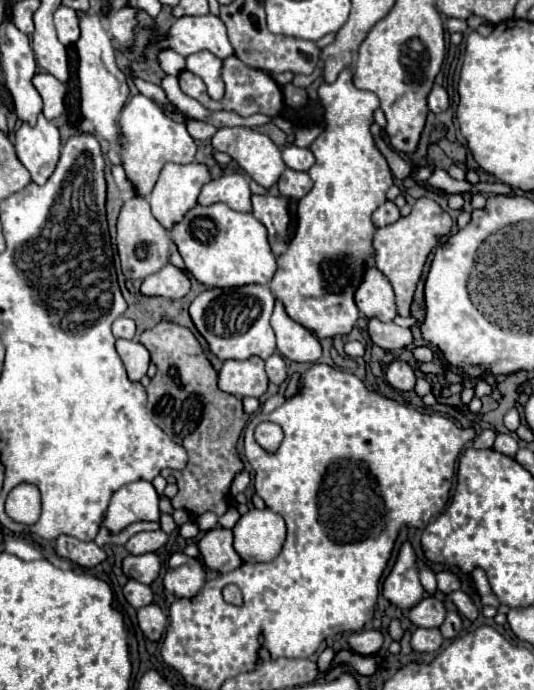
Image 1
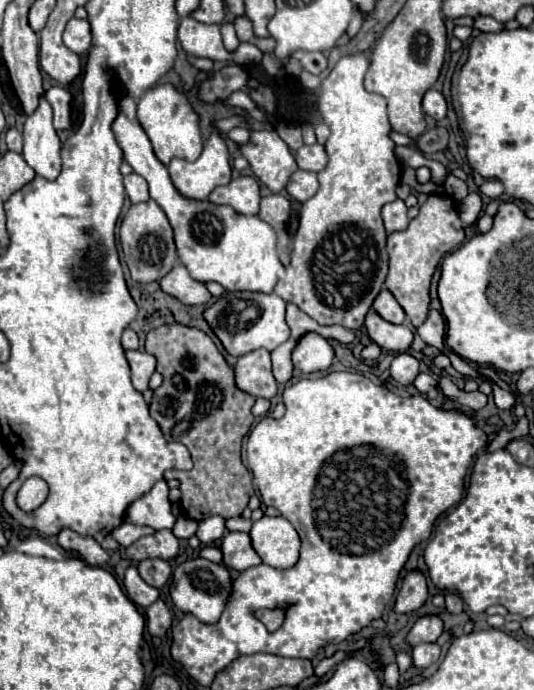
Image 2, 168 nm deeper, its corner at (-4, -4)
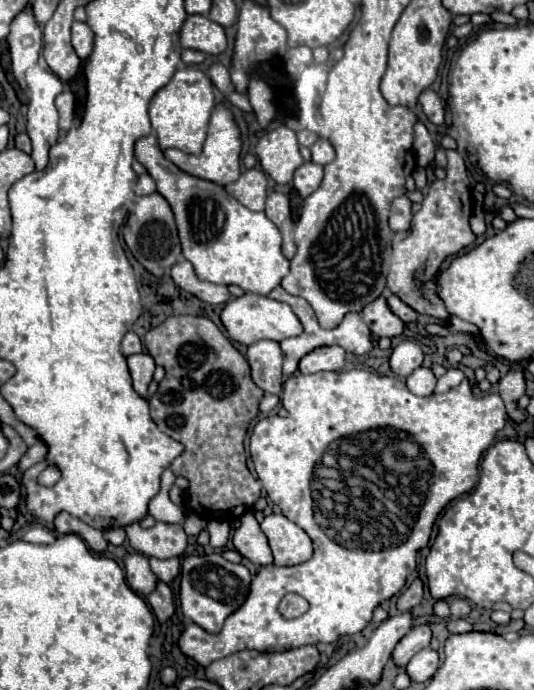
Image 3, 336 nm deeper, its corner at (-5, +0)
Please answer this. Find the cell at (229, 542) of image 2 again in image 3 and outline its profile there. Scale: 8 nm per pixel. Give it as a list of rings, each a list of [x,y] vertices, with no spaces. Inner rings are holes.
[[[252,510],[240,518],[240,526],[234,530],[232,542],[238,548],[238,552],[256,566],[272,564],[272,550],[268,546],[268,538],[262,532]]]

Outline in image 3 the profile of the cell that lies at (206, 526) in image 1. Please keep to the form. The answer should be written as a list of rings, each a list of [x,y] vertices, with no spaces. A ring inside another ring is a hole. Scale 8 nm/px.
[[[224,520],[208,522],[208,532],[210,532],[210,544],[214,548],[224,548],[230,540],[230,524]]]

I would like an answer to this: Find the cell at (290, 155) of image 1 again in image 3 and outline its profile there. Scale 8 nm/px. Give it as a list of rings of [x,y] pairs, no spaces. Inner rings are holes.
[[[320,138],[312,148],[312,162],[316,162],[316,164],[328,164],[328,162],[332,162],[334,160],[334,148],[332,148],[332,144],[328,142],[328,140],[324,140],[324,138]]]

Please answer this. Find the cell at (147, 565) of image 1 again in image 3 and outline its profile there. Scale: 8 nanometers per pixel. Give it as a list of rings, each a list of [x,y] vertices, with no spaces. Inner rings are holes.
[[[150,558],[152,572],[158,576],[162,582],[172,582],[180,574],[180,558],[170,558],[170,560],[160,560],[160,558]]]

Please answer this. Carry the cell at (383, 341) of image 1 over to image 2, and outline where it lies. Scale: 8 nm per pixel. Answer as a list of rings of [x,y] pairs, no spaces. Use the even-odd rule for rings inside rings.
[[[369,310],[365,318],[369,338],[387,352],[407,352],[413,342],[413,332],[407,326],[397,326],[383,320],[375,310]]]

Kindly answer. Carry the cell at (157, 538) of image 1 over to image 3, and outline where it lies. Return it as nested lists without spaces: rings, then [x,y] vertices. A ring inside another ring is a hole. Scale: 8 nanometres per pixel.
[[[158,522],[148,530],[140,528],[140,524],[130,524],[126,528],[126,534],[134,550],[138,550],[144,556],[156,556],[164,560],[182,556],[188,546],[186,532],[182,530],[180,524]]]

